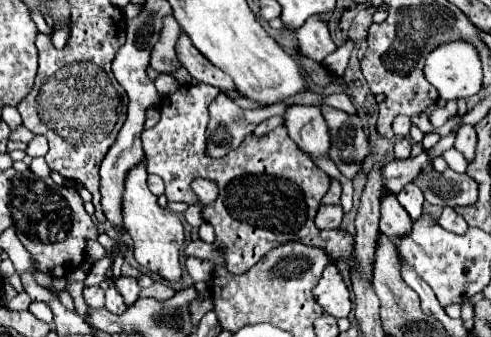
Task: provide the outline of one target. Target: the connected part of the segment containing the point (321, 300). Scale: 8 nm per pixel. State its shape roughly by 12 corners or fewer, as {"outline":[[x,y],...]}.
{"outline":[[337,265],[325,267],[313,297],[327,315],[347,317],[349,289]]}

